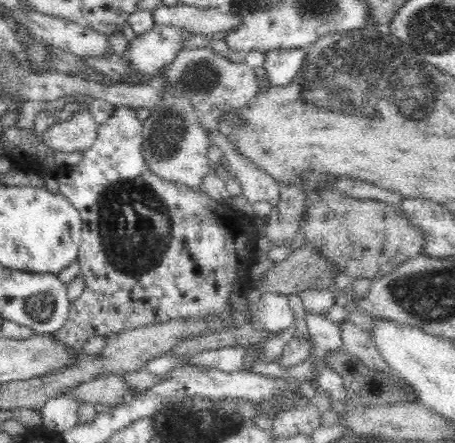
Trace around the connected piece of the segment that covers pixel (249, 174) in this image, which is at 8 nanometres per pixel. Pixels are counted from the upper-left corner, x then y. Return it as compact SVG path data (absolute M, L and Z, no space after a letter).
M209 131L212 145L217 145L223 153L223 161L237 177L243 189L243 195L249 205L257 201L267 201L277 205L281 196L281 187L275 179L267 177L267 173L247 161L244 155L239 155L236 147L229 141L226 131Z

